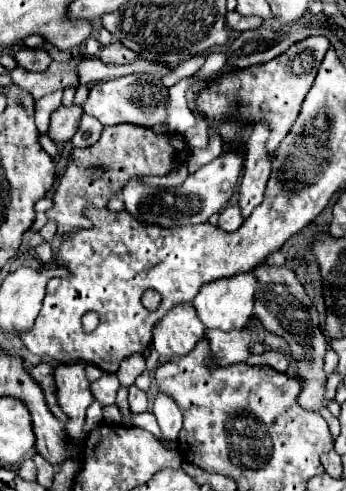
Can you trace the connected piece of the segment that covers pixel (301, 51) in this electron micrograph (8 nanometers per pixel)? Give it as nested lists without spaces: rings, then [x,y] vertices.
[[[308,36],[292,44],[288,52],[276,56],[270,62],[226,74],[220,80],[216,80],[216,84],[198,94],[196,110],[206,114],[212,122],[216,122],[224,142],[236,142],[236,138],[240,138],[240,128],[244,128],[246,124],[266,120],[272,128],[272,136],[266,142],[268,152],[272,154],[276,152],[280,140],[290,132],[294,120],[298,118],[304,94],[308,94],[308,90],[312,88],[316,70],[320,68],[320,62],[328,48],[330,42],[324,36]]]

